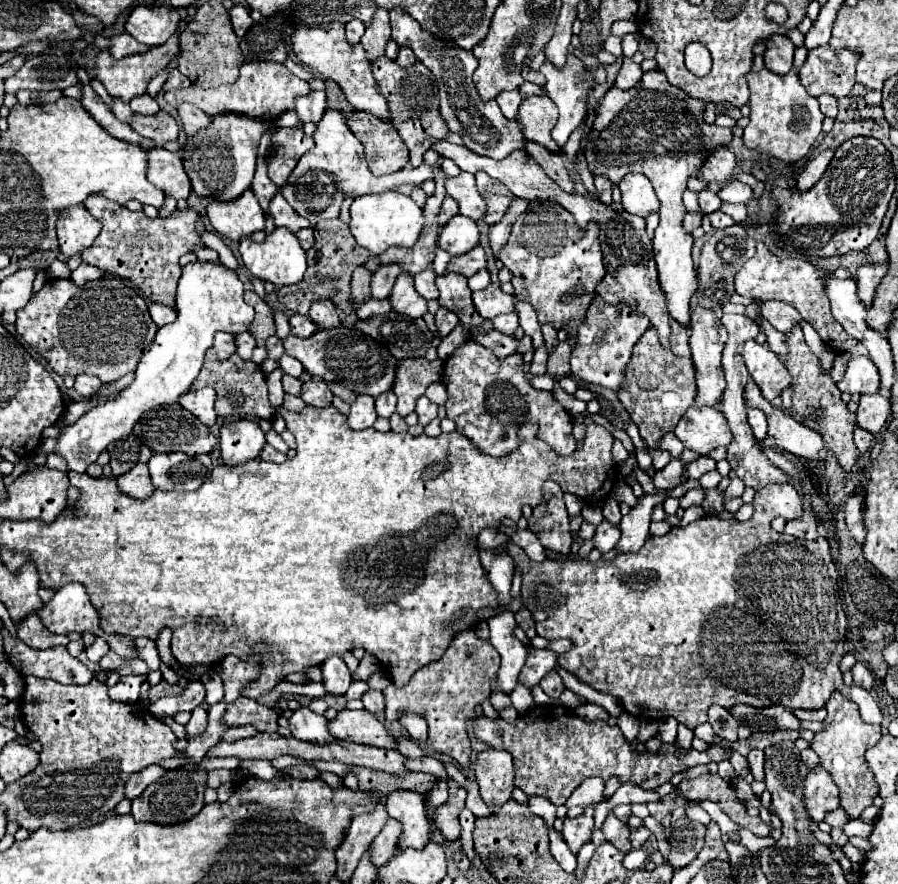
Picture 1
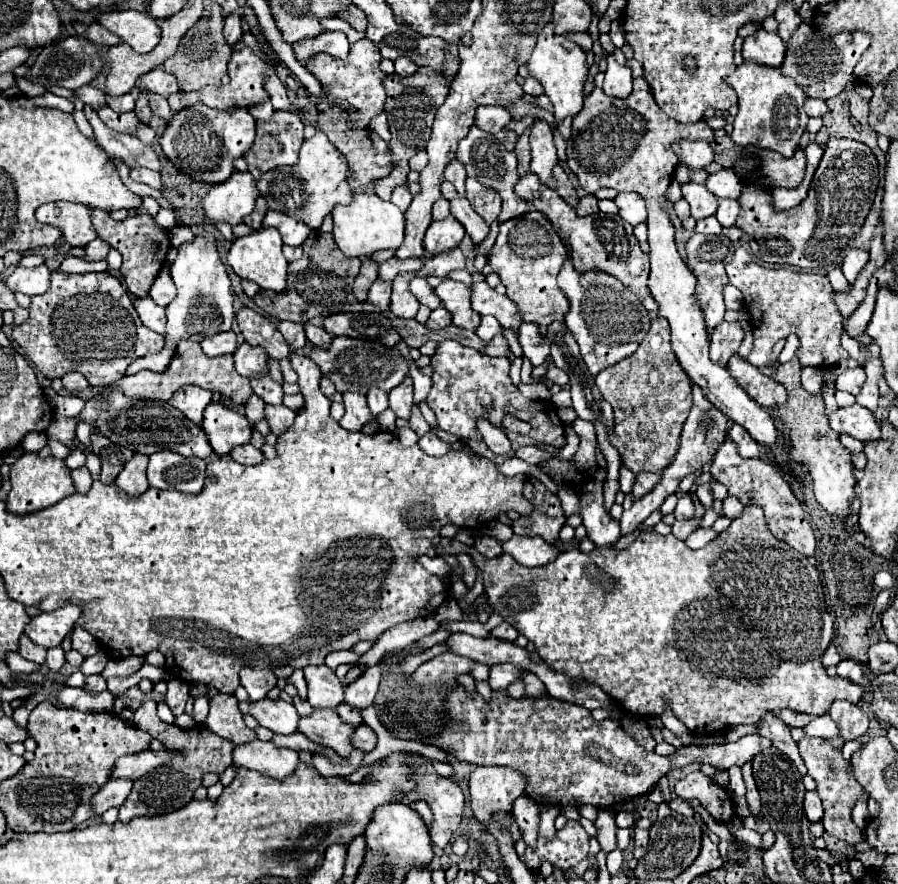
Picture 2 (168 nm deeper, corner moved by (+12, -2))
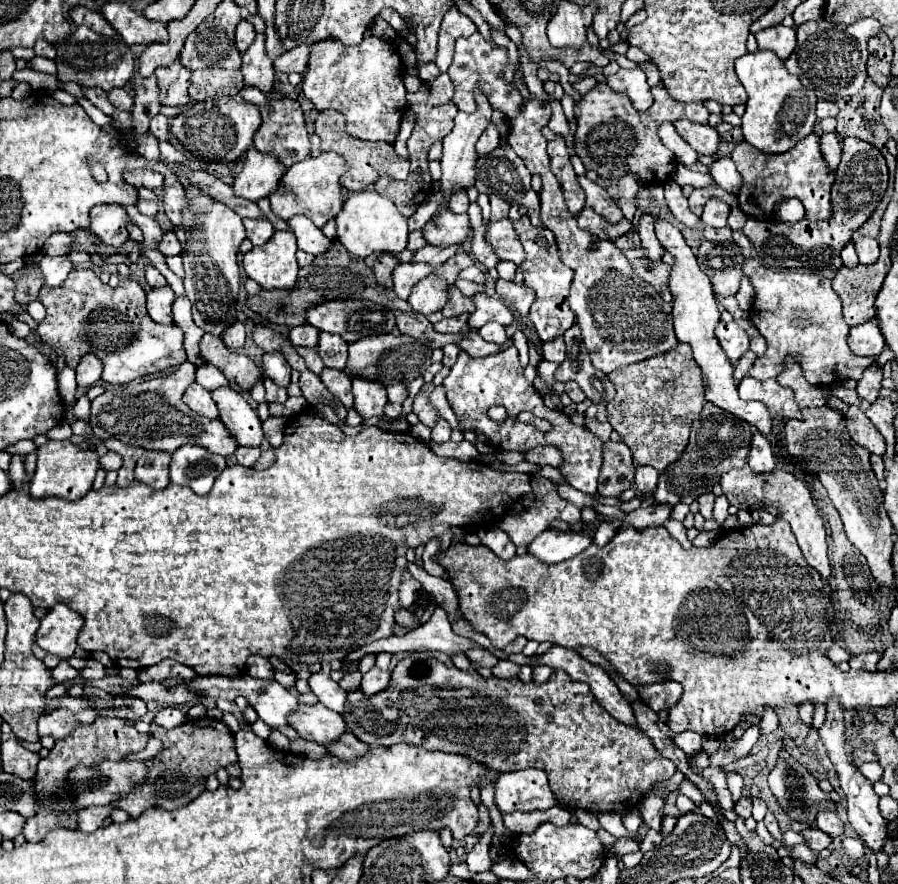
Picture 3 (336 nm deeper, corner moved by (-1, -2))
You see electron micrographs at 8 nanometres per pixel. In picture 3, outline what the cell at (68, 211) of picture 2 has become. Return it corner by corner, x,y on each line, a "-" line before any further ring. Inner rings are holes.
95,205
91,209
91,231
107,245
121,247
129,241
129,223
131,219
121,205

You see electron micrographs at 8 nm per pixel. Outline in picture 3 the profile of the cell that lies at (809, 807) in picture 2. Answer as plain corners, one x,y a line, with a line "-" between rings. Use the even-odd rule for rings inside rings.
819,811
815,825
817,825
817,829
821,829
823,833
827,833
831,837
841,837
845,831
845,825
841,823
841,819
837,817
835,811

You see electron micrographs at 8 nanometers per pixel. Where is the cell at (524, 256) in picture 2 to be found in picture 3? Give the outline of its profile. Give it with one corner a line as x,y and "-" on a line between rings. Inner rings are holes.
521,217
521,219
515,221
515,231
519,235
519,241
525,247
525,253
527,253
527,259
521,265
525,281
537,293
537,297
531,305
531,311
529,311
529,319
533,321
539,339
541,341
551,341
557,335
563,335
575,323
575,315
571,313
571,309
567,305
573,271
561,263
557,241
555,241
555,237
549,229
531,227
531,221
527,217

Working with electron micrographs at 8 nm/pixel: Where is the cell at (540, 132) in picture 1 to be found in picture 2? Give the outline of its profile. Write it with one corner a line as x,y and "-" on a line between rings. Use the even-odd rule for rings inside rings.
536,119
532,129
530,129
530,171
540,177
540,183
552,187
552,169
558,163
556,157
556,147
552,141
552,129
544,119

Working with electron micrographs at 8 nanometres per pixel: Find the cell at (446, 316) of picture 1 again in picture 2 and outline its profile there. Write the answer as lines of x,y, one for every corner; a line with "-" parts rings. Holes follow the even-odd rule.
438,307
438,309
434,309
434,311
432,311
432,315
428,317
426,327
428,327
428,329
432,329
432,331
438,331
438,329
442,329
442,327
450,325
450,323
452,323
452,315
450,315
444,307

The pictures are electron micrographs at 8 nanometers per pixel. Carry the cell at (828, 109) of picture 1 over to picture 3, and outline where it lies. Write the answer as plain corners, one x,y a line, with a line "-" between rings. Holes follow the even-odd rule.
817,101
817,117
837,117
837,103
833,101

